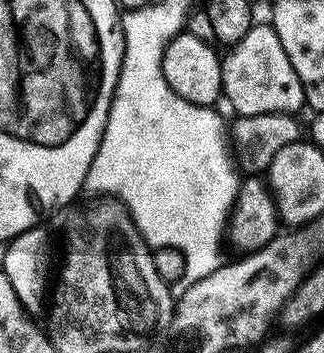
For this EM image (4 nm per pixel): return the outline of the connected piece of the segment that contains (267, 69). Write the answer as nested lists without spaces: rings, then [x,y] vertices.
[[[253,24],[251,31],[223,54],[220,74],[222,97],[232,104],[233,114],[242,117],[267,113],[296,115],[300,108],[305,108],[302,83],[271,24]]]

